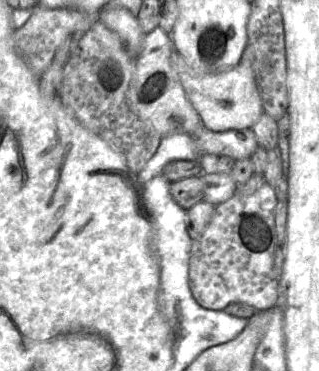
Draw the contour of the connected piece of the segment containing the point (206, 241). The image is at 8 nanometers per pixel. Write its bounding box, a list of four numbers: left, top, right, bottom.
[189,182,280,311]

